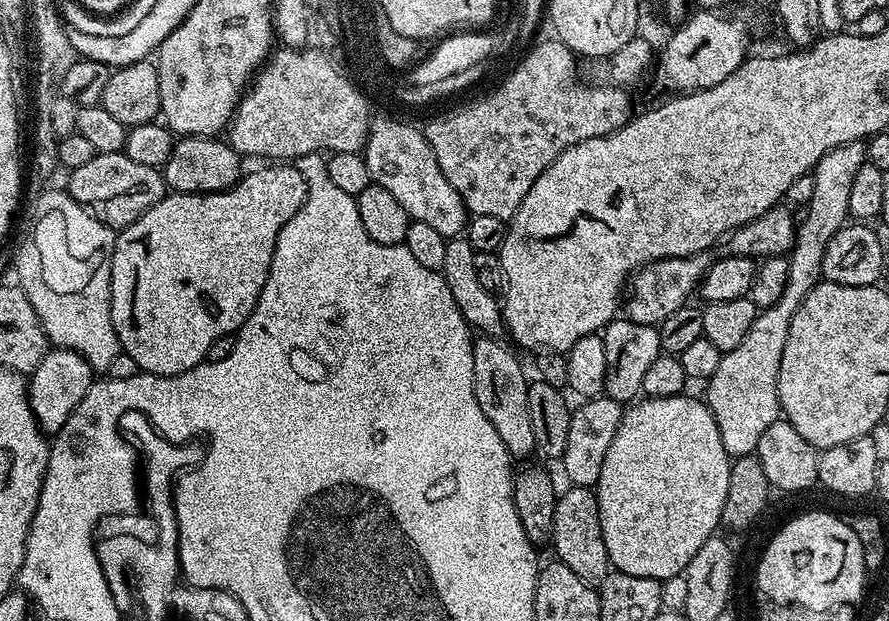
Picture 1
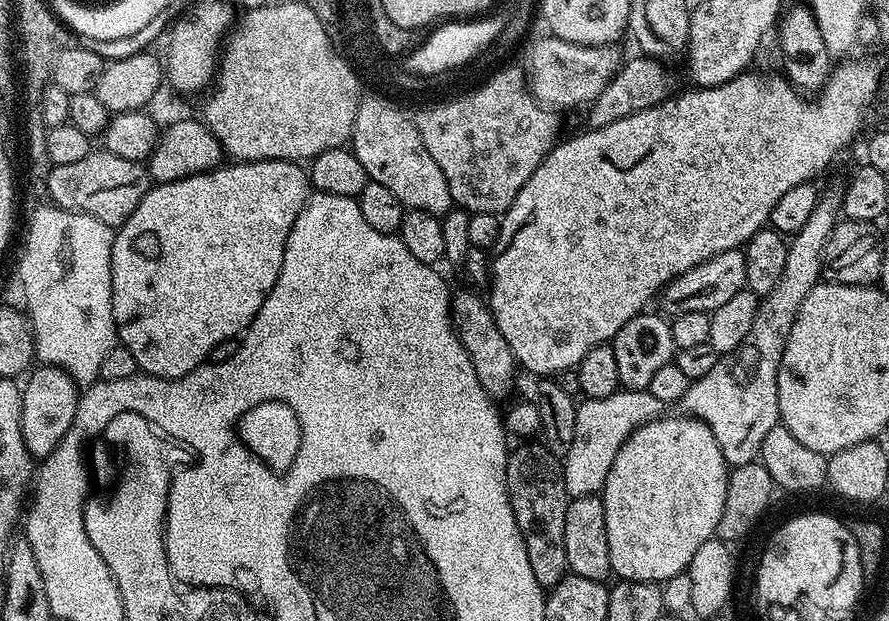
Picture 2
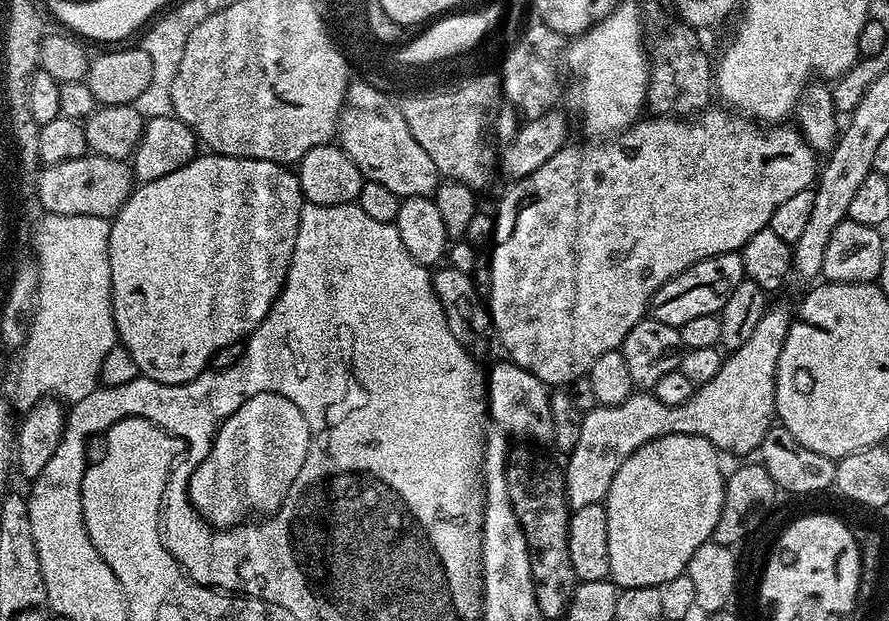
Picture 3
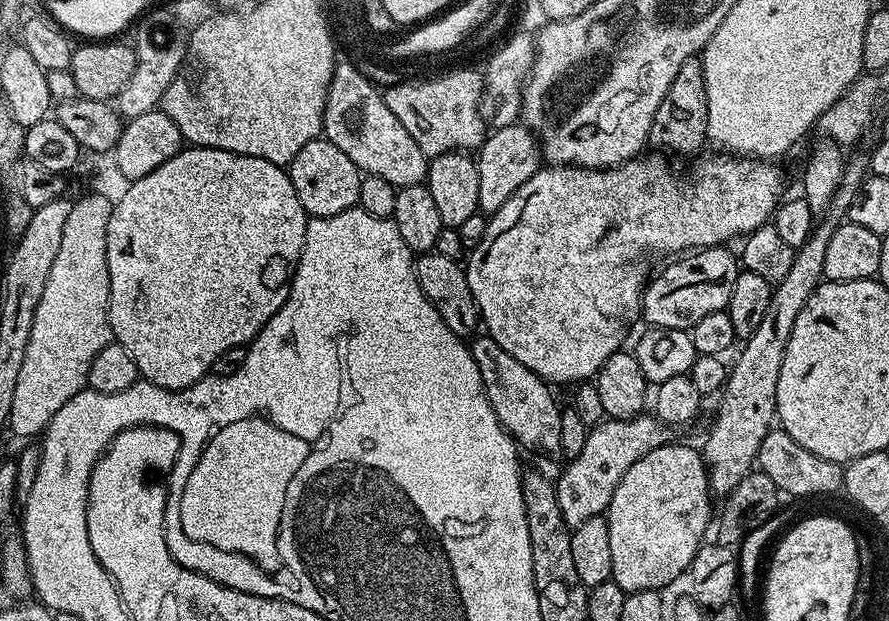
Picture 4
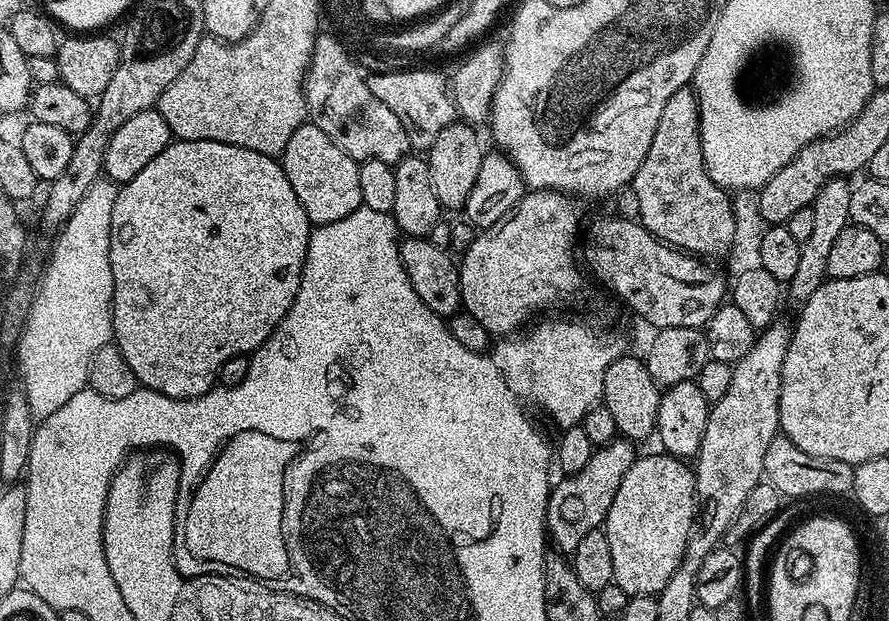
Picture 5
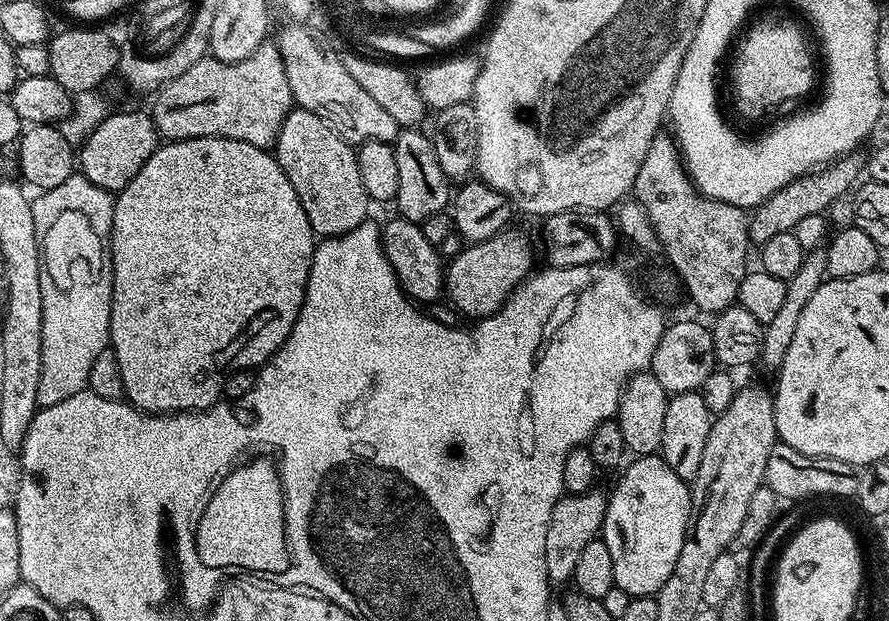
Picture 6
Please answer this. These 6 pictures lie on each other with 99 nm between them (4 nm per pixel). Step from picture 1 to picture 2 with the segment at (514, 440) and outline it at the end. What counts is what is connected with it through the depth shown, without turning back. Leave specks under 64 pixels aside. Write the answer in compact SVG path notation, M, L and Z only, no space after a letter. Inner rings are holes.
M468 286L463 287L451 293L450 310L456 339L462 342L465 354L474 362L474 374L478 374L478 382L482 382L493 401L501 402L500 400L511 394L512 387L516 384L518 365L510 350L510 342L502 338L502 330L498 330L494 322L489 301L485 297L483 300L479 291Z

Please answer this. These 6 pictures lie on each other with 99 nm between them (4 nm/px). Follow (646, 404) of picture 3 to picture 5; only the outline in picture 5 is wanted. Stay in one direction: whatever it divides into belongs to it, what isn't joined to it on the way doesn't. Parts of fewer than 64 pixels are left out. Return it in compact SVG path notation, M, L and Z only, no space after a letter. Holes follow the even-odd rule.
M610 440L593 451L590 462L586 462L586 466L578 470L578 474L564 476L557 484L555 481L548 494L548 509L544 522L547 539L557 553L570 554L578 550L582 538L597 531L608 519L610 502L614 502L614 494L618 494L618 486L622 486L626 470L630 470L630 466L638 458L636 448L637 445L631 440Z

